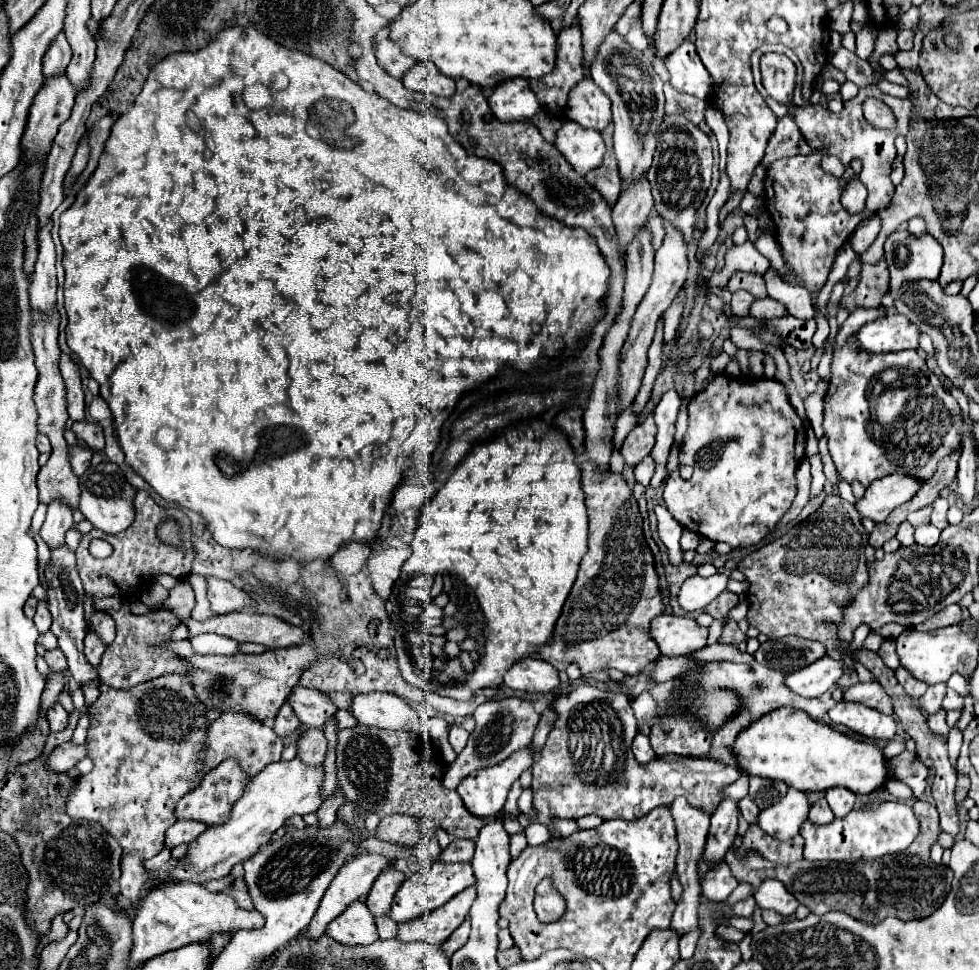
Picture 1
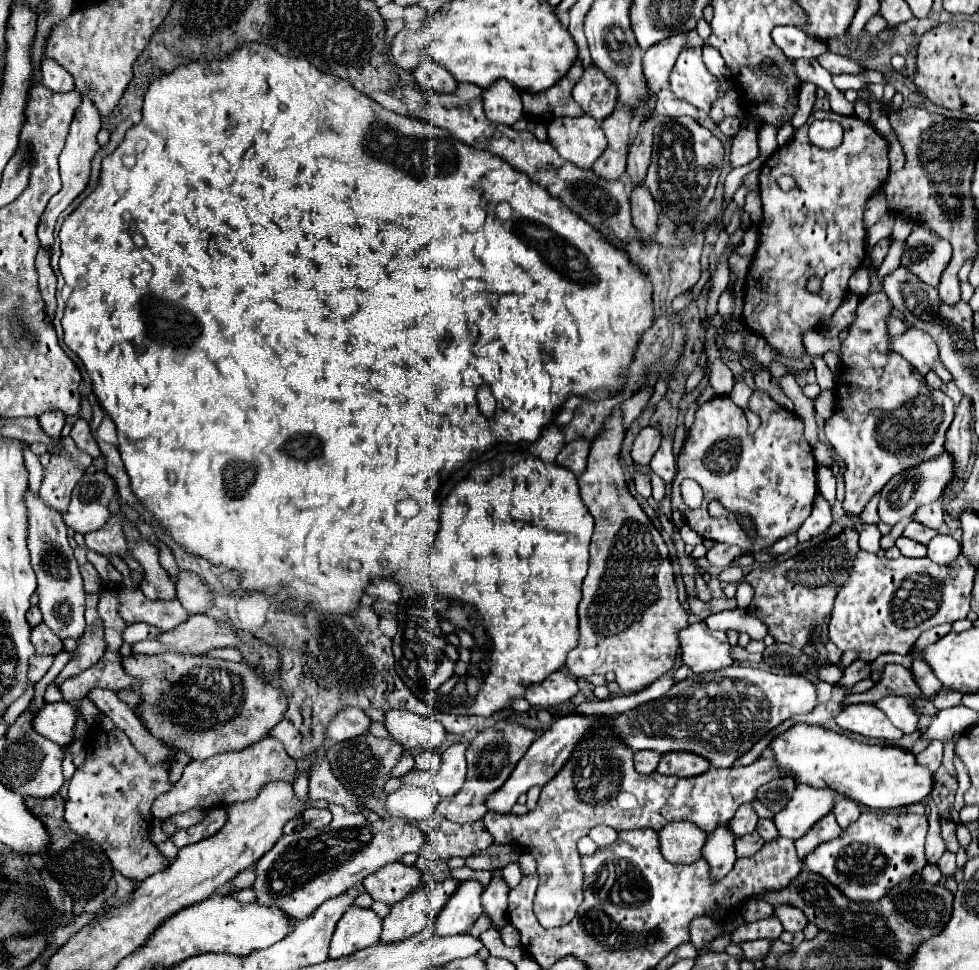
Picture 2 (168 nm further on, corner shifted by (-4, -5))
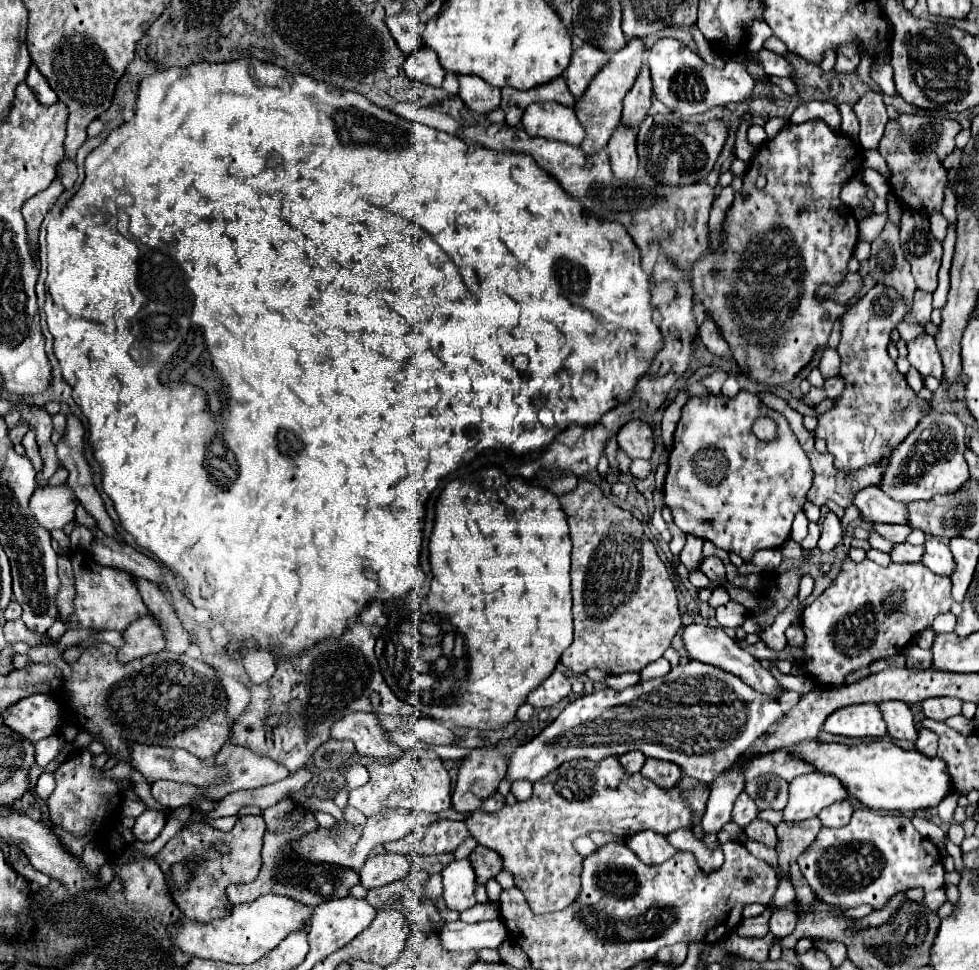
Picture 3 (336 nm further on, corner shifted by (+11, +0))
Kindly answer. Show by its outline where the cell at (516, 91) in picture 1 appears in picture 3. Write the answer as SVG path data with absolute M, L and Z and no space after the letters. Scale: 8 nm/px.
M456 75L458 79L458 95L476 113L490 113L500 105L500 89L488 85L484 79L476 75Z

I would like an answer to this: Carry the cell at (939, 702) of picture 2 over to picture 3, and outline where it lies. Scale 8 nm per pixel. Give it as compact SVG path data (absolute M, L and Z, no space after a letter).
M934 697L922 703L924 715L936 721L946 721L948 717L960 715L960 709L962 709L962 699L952 699L952 697Z

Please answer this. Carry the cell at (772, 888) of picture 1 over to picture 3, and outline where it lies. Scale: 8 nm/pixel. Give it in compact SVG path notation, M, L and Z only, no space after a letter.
M778 909L772 913L772 919L770 919L770 931L776 935L776 937L788 937L794 927L796 927L796 921L798 921L798 915L790 909Z

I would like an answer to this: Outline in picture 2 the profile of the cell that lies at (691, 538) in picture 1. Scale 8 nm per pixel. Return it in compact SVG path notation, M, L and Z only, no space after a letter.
M713 542L713 546L707 550L707 560L709 560L711 566L729 566L729 562L739 554L743 554L743 550L737 548L737 546Z

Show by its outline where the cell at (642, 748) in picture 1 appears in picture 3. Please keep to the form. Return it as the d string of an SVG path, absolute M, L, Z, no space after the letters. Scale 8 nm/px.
M630 751L628 755L622 755L622 757L620 757L620 763L622 763L622 767L624 767L628 773L638 773L638 771L642 769L644 761L646 761L646 757L644 757L644 753L640 753L640 751Z

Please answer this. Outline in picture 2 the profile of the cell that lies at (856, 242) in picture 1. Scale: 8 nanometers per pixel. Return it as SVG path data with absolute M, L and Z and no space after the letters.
M879 190L865 206L865 228L871 228L883 214L887 214L887 204L883 190Z

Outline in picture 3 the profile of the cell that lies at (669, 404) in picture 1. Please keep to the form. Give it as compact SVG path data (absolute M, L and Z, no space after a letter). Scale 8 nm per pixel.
M636 459L636 461L632 461L632 465L630 465L632 477L648 477L650 471L652 471L650 461L644 461L644 459Z

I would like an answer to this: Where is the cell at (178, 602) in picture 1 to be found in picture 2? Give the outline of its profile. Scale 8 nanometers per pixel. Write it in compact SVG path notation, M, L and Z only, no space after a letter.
M117 590L117 596L121 600L119 614L127 624L145 622L161 632L169 632L171 628L179 626L183 620L187 620L189 612L179 604L179 600L157 600L151 602L143 596L141 590Z

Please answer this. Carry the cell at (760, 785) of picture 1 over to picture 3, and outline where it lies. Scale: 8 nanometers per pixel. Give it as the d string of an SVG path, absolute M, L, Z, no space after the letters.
M760 775L760 779L752 779L746 783L746 793L756 799L758 809L776 809L782 811L788 803L788 783L778 775Z

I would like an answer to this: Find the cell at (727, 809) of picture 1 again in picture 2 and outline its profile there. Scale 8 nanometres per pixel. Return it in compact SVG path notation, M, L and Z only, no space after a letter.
M741 804L733 816L733 820L729 822L729 832L733 836L743 836L743 834L749 834L755 830L757 826L757 814L755 810L751 808L751 804Z

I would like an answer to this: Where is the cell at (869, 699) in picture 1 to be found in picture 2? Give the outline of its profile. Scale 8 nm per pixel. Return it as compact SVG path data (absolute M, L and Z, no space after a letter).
M885 696L883 700L875 702L875 706L877 706L879 710L883 710L883 712L887 714L887 718L889 718L899 730L903 730L905 734L915 732L915 728L917 728L917 716L915 716L915 712L909 708L909 704L907 704L905 698Z

